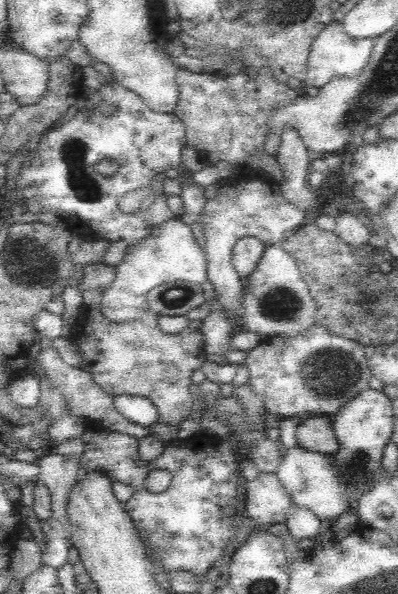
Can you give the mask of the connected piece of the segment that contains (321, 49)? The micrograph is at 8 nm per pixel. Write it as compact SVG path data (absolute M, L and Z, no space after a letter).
M330 22L312 44L312 52L308 58L308 74L306 74L306 80L302 82L304 88L308 86L322 88L334 78L354 78L362 74L362 70L372 58L372 50L374 50L372 38L362 38L362 40L350 38L344 32L344 22Z

